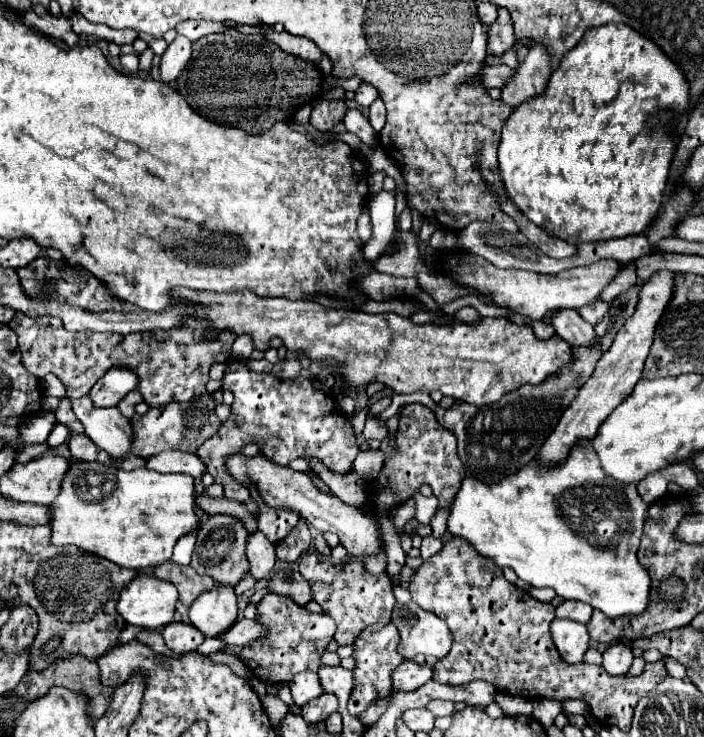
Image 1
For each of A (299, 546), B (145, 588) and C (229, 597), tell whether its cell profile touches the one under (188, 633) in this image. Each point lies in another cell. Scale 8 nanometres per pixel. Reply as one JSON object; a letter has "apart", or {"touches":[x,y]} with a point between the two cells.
{"A":"apart","B":{"touches":[169,623]},"C":{"touches":[198,630]}}

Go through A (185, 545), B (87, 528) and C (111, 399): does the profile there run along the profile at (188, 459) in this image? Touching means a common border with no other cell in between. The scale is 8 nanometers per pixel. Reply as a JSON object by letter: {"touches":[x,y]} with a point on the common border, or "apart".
{"A":"apart","B":{"touches":[169,472]},"C":"apart"}

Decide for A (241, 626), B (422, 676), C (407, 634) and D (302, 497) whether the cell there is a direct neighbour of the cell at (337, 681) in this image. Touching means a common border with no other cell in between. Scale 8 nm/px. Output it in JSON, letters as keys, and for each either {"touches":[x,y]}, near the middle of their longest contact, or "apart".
{"A":"apart","B":"apart","C":"apart","D":"apart"}

